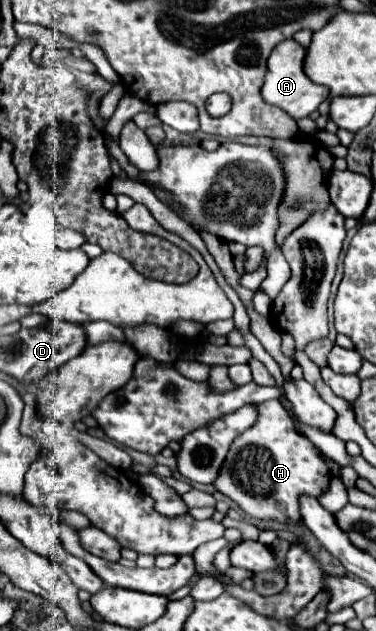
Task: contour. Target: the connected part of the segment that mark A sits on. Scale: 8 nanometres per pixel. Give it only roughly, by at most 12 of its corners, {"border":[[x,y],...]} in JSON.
{"border":[[281,41],[269,55],[265,103],[295,121],[329,97],[303,73],[305,49]]}

